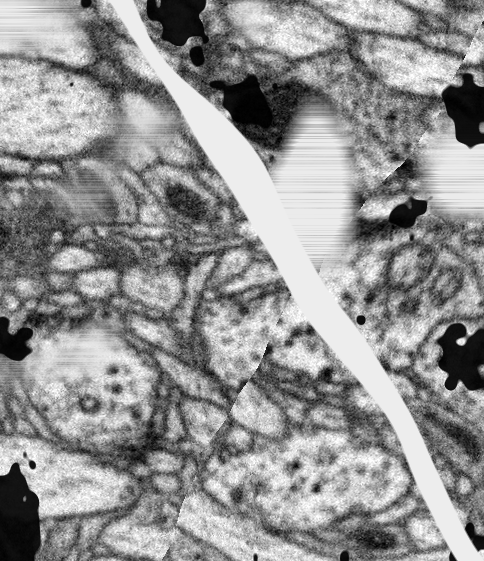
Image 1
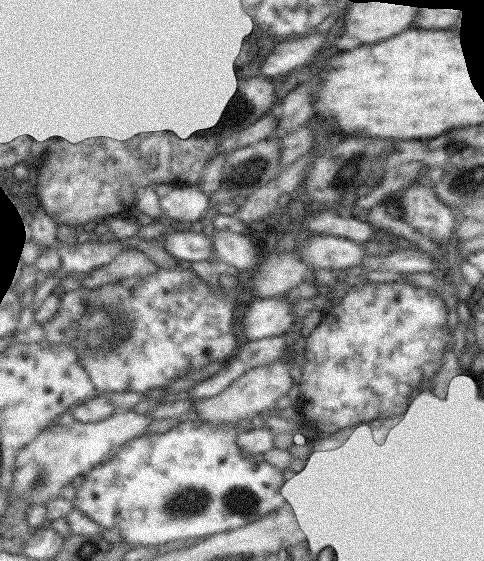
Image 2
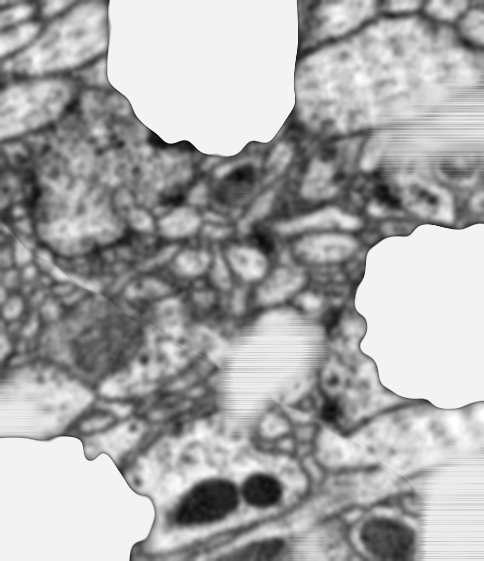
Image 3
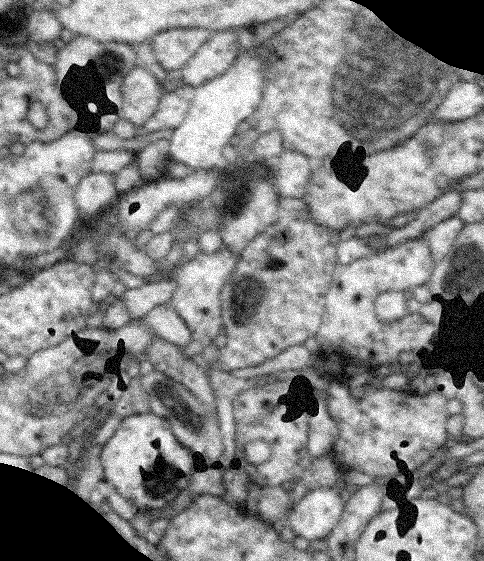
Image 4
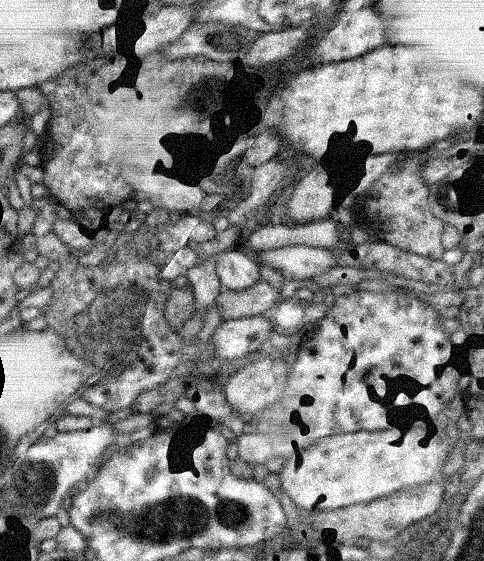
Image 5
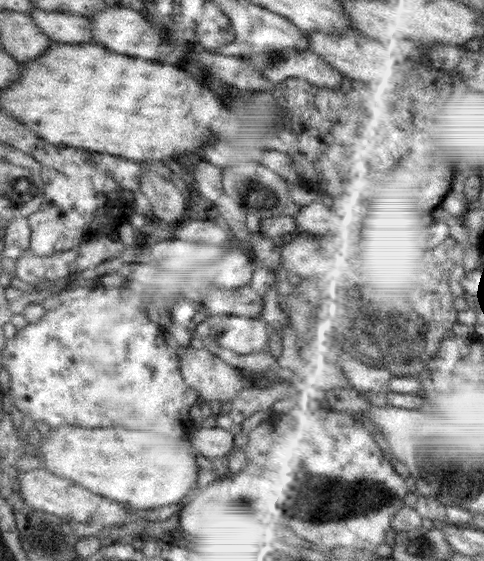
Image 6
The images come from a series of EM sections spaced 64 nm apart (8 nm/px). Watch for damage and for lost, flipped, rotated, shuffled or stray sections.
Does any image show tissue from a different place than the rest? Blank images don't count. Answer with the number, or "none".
4

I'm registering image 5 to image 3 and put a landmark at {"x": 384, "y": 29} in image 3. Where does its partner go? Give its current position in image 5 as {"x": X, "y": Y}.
{"x": 398, "y": 55}

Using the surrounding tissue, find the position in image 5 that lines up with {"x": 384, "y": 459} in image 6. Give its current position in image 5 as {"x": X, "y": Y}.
{"x": 91, "y": 481}

